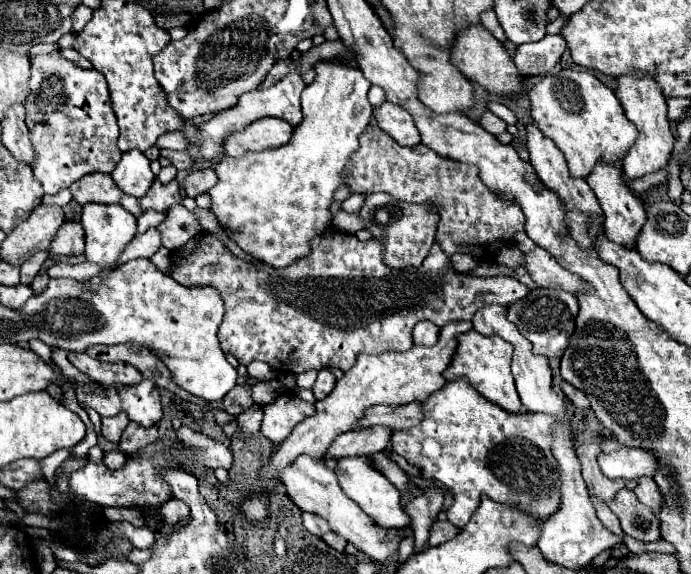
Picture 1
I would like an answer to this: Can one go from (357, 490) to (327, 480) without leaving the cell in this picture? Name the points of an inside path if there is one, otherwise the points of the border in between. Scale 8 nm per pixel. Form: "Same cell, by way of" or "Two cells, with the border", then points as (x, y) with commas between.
Two cells, with the border (335, 470), (338, 475), (340, 488), (342, 488), (344, 494), (348, 498), (355, 500), (355, 503), (364, 509)

